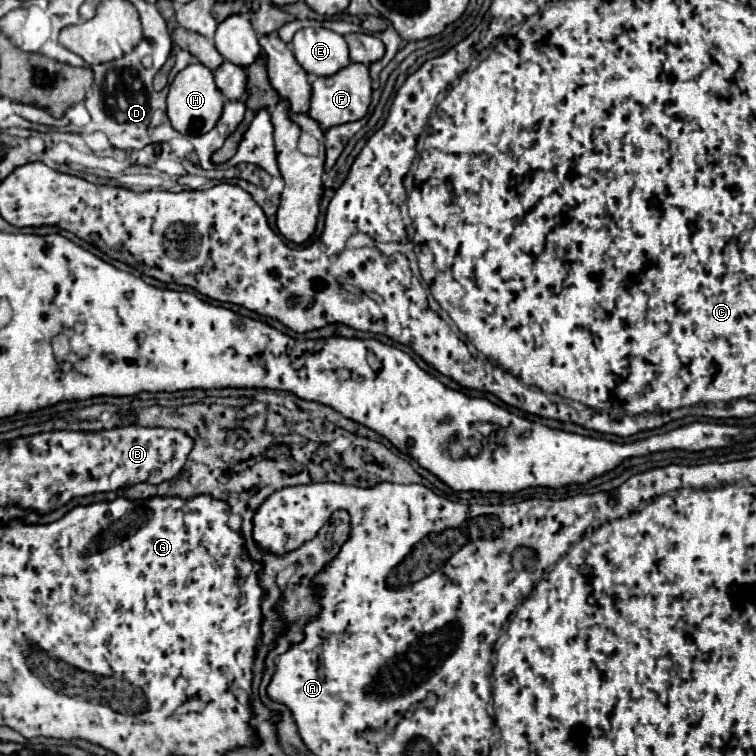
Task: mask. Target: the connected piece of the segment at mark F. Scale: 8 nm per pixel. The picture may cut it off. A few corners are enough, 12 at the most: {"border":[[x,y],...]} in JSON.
{"border":[[369,66],[315,78],[309,116],[323,130],[361,120]]}

